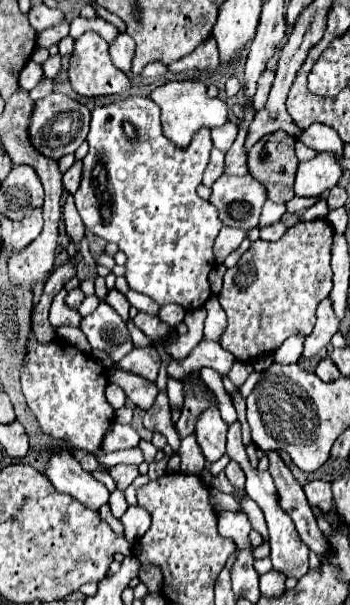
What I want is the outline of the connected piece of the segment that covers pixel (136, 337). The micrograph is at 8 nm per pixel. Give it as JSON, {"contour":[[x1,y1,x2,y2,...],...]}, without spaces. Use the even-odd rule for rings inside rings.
{"contour":[[129,321,129,333,131,333,131,339,133,339,133,345,135,347,143,347,143,345,153,345,153,339,149,339,147,335,143,335,135,325,133,325,133,321]]}

